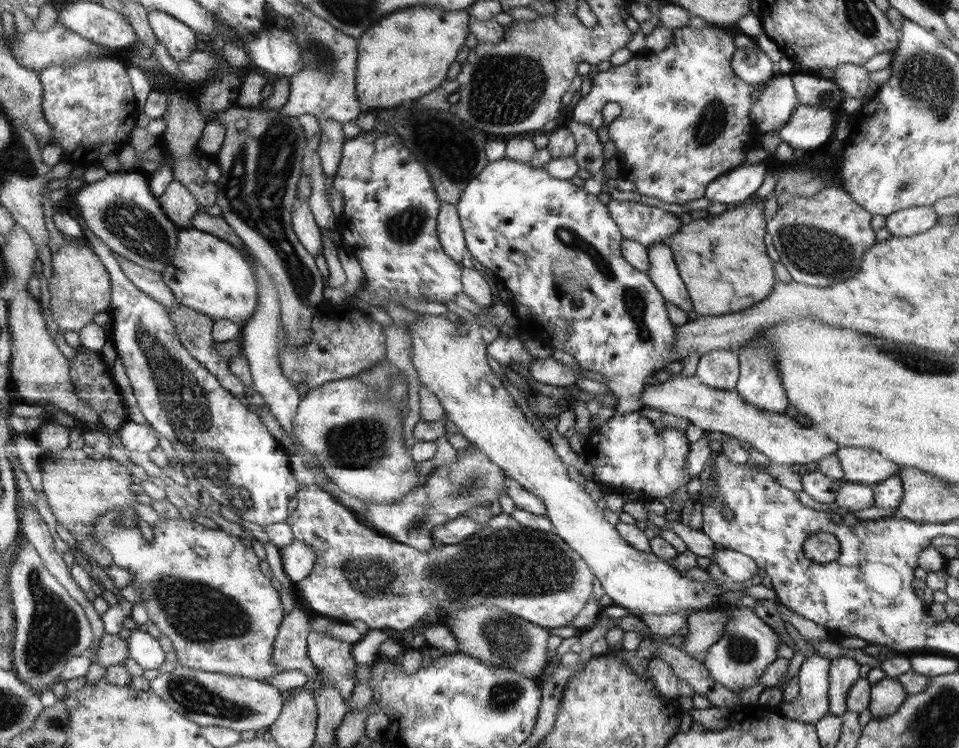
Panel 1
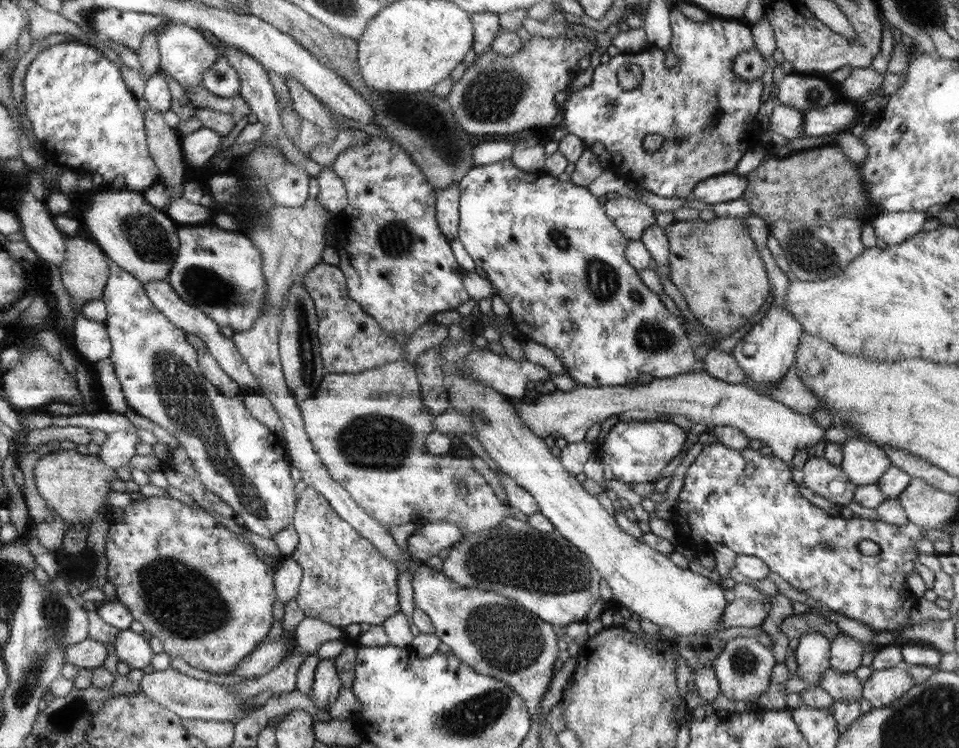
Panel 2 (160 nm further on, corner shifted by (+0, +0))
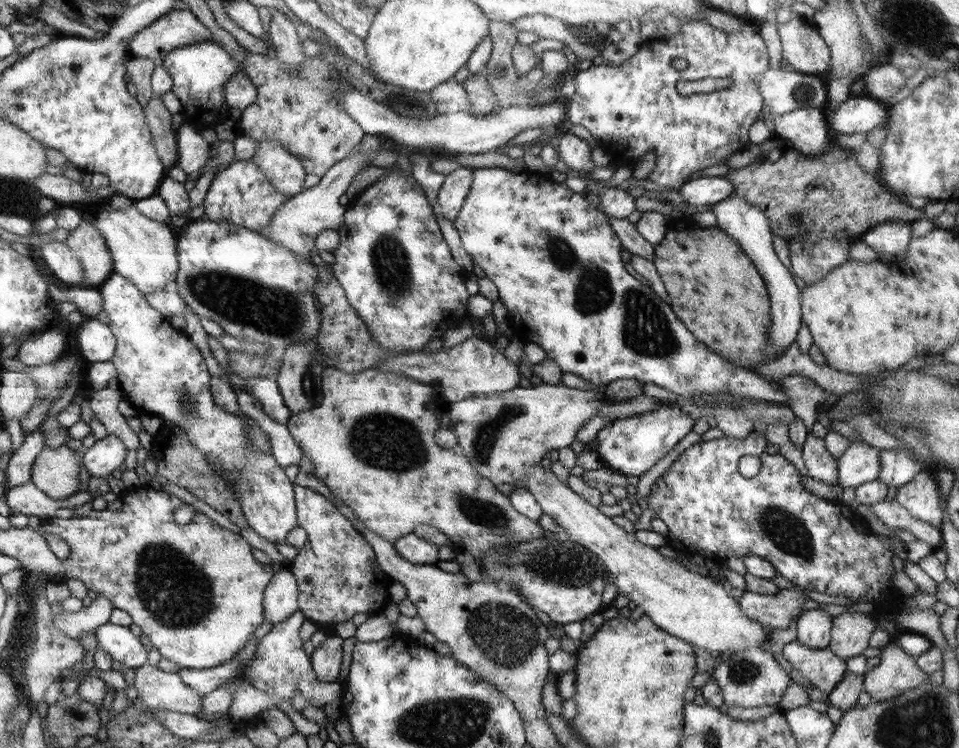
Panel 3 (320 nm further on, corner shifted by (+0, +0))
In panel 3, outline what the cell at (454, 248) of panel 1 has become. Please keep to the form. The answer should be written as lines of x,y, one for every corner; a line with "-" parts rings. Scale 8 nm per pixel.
462,167
446,176
436,197
437,213
449,221
454,221
458,217
471,191
474,175
474,169

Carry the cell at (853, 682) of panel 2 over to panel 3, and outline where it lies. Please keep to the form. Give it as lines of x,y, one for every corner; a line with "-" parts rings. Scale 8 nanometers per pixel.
797,640
784,646
782,656
799,670
814,687
828,694
848,674
845,660
833,654
829,648
814,650

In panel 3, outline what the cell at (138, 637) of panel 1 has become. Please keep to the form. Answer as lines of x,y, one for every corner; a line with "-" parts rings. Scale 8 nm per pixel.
110,622
95,630
100,648
112,657
112,661
122,663
123,669
136,669
147,665
148,652
143,638
134,636
129,627

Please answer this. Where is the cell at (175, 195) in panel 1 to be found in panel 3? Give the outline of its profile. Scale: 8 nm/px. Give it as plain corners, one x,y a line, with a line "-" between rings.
157,94
150,97
144,112
146,113
146,122
152,130
156,156
168,172
178,164
176,130
172,129
172,123
176,116
165,107
163,100

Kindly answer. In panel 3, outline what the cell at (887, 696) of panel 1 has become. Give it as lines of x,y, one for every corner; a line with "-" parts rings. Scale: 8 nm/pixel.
897,635
881,648
880,664
863,676
863,686
873,701
884,701
926,683
927,674
896,642

